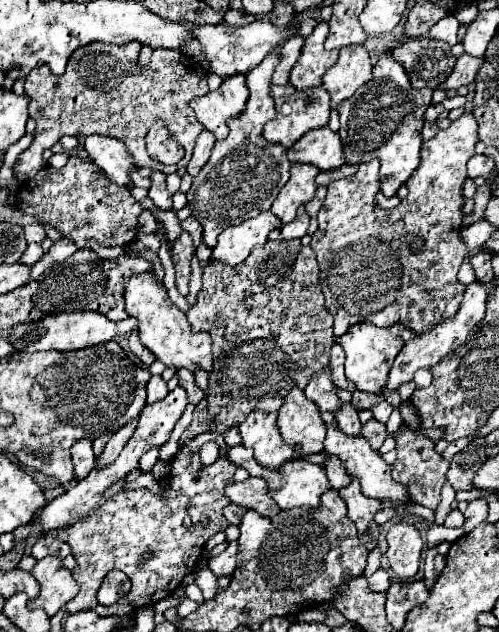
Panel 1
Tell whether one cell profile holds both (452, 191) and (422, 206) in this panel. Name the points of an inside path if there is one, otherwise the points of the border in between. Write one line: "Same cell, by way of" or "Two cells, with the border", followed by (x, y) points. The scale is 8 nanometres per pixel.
Same cell, by way of (435, 195)

